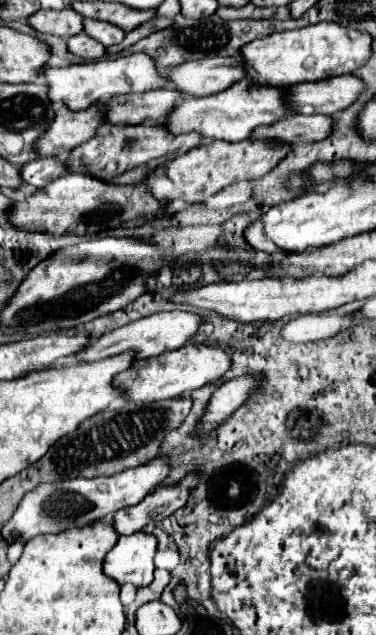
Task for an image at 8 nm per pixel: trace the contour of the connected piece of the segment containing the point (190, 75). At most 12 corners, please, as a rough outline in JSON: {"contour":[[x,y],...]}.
{"contour":[[245,57],[185,61],[171,83],[207,97],[245,77]]}

